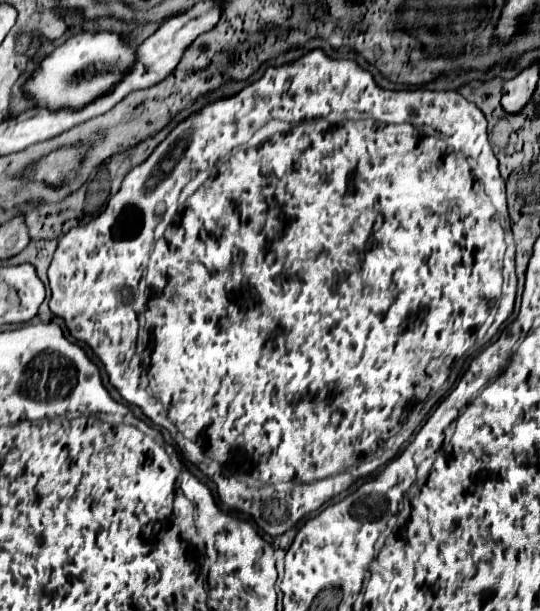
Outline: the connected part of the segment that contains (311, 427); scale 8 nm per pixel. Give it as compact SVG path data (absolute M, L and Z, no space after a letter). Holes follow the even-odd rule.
M313 50L289 66L269 68L261 80L245 86L239 94L231 98L219 98L205 106L199 114L193 114L185 122L177 124L165 142L161 142L143 164L125 176L121 190L109 200L107 208L97 218L85 226L71 228L59 240L53 262L49 266L49 286L51 312L65 320L75 340L91 346L95 356L105 364L109 382L117 388L121 398L139 406L153 424L163 426L173 436L185 458L201 468L201 472L205 472L217 484L219 498L225 506L249 514L269 536L279 536L291 530L301 518L319 510L339 492L349 490L351 484L361 476L367 476L385 466L401 445L412 438L413 432L419 428L437 400L441 400L453 388L467 358L481 350L483 344L487 344L497 334L499 326L511 316L517 288L515 242L507 222L505 182L499 176L499 162L487 140L487 120L483 112L473 102L465 100L459 92L433 92L421 88L383 90L375 84L373 76L355 62L331 60L321 50ZM243 126L262 126L251 138L269 140L257 148L239 148L233 152L233 148L239 146L239 128ZM195 176L201 176L195 192L177 202L183 186L191 184L189 180ZM245 178L247 182L241 190L241 182ZM147 182L153 186L149 188ZM159 202L165 202L165 206L177 202L179 210L175 212L163 238L149 254L153 244L153 230L159 222L155 220L155 204ZM507 260L511 266L507 264L505 280L501 280L501 262ZM145 264L145 304L142 307L134 306L132 302L137 296L137 284ZM491 302L499 302L495 322L483 336L479 336L479 326L485 324ZM141 311L145 315L143 324L138 321L138 313Z

